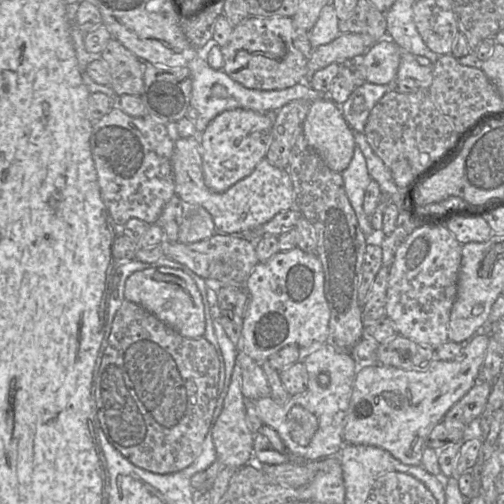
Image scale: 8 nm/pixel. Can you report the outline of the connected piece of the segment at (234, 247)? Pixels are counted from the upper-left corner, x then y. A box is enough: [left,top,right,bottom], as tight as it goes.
[162,233,259,282]

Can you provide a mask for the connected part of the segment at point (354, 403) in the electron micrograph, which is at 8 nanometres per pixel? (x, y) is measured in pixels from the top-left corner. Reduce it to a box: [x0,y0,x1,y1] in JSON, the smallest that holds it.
[343,333,488,465]

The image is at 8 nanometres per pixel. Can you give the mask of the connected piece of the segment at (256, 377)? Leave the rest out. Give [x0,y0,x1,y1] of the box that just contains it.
[236,352,271,400]

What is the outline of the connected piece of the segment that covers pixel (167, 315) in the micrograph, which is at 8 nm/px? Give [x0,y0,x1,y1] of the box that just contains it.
[124,267,206,339]

